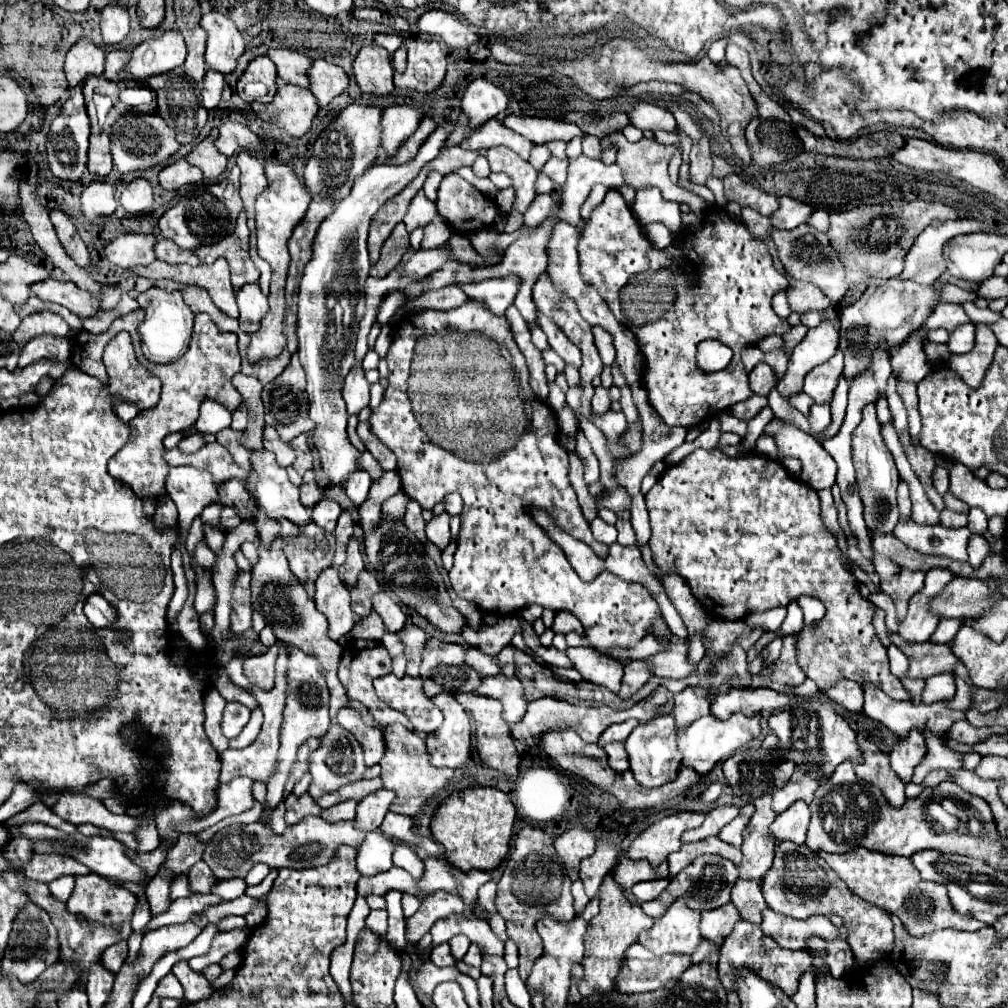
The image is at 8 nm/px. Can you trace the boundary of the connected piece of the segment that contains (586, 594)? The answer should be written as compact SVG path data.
M467 302L461 308L447 312L421 310L419 314L407 314L393 332L393 342L387 352L389 386L383 402L371 412L369 426L371 432L397 456L397 472L409 498L431 510L447 494L461 494L461 532L457 538L455 562L449 570L449 580L457 596L475 602L485 612L499 614L513 614L513 610L521 610L527 604L539 604L553 612L569 610L581 620L585 628L585 642L591 644L591 648L595 648L599 654L609 654L609 650L615 646L633 648L647 634L653 634L657 640L671 640L671 630L667 630L659 604L647 588L625 582L611 572L601 572L601 576L593 582L583 582L567 562L563 550L531 520L527 512L529 506L549 506L545 510L549 510L565 532L591 546L599 558L607 558L609 546L593 538L589 522L583 518L573 486L569 484L569 454L557 440L555 414L549 406L545 406L545 402L529 398L533 394L523 390L525 404L531 404L527 406L531 424L521 440L495 462L467 462L429 440L415 418L407 394L407 378L417 338L437 330L487 334L511 354L513 368L521 378L521 388L523 384L529 384L529 380L527 366L521 362L521 352L513 342L505 316L495 316L491 312L487 314L487 310L477 302Z

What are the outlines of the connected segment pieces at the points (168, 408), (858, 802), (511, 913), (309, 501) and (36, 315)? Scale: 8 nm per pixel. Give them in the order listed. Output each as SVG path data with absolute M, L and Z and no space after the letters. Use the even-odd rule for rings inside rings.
M195 314L191 344L187 352L179 360L163 366L147 362L147 370L151 370L151 374L155 374L163 382L159 404L151 410L139 412L129 422L133 434L127 446L123 446L123 450L119 450L111 458L107 470L115 480L125 482L125 486L129 486L139 498L159 498L165 496L165 480L171 470L167 460L163 458L163 438L171 432L183 432L193 426L199 416L199 406L205 398L221 402L227 410L235 410L241 404L241 396L231 384L231 378L241 370L237 336L231 332L221 332L207 314Z
M845 761L835 768L833 775L825 780L825 790L823 782L815 792L813 802L809 804L811 810L811 824L807 832L807 846L811 850L825 850L825 852L847 852L855 848L865 848L869 846L871 852L881 852L887 856L911 856L913 852L925 850L925 848L935 848L951 854L963 854L969 858L979 858L987 862L989 866L997 866L1007 852L1005 844L1001 840L995 840L993 834L989 832L989 842L981 842L981 836L973 836L981 833L983 824L975 819L970 819L966 825L969 833L959 834L959 832L935 832L925 816L925 802L929 800L933 793L937 793L943 798L953 797L960 803L974 810L982 822L993 820L990 806L985 800L965 792L954 782L942 782L935 789L925 789L917 798L907 800L901 808L891 806L885 798L883 792L869 782L859 782L854 776L853 765L850 761ZM840 785L840 786L835 786ZM950 793L950 795L949 795ZM965 797L965 803L963 801Z
M525 826L517 832L513 842L513 850L503 864L503 876L497 882L497 898L495 898L499 914L507 920L507 936L519 948L519 976L521 980L529 978L533 962L541 956L541 938L535 930L535 922L547 914L557 920L571 920L575 916L573 898L571 898L571 880L559 858L553 838L541 828Z
M313 470L305 472L303 484L301 484L301 502L303 502L303 506L315 506L321 498L323 498L323 492L319 490L319 486L315 482L315 472Z
M43 310L43 312L33 312L33 314L25 316L21 320L19 330L15 330L13 340L17 344L25 344L27 340L31 340L39 334L55 334L55 336L67 338L67 332L69 332L69 326L61 316Z

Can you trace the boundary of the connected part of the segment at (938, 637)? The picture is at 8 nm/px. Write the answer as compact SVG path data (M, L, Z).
M941 618L941 620L939 620L939 626L937 626L937 630L935 630L935 634L931 636L931 640L933 640L933 642L951 642L953 636L955 636L955 632L957 632L957 628L961 626L959 622L961 622L961 620Z

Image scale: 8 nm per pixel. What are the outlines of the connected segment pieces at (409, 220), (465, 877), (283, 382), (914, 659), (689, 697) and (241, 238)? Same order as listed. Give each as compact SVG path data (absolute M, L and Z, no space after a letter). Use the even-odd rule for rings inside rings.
M419 190L417 196L411 200L411 206L403 218L403 224L407 226L409 232L413 232L417 226L427 226L435 216L437 216L435 202L427 200L423 190Z
M448 862L447 865L453 870L455 880L457 880L457 891L465 902L465 908L471 910L471 906L475 904L477 900L477 890L479 886L483 886L485 882L491 880L491 874L489 872L479 872L479 870L473 870L473 872L467 872L467 874L457 870L454 866L451 866Z
M293 356L289 366L281 376L279 384L271 382L263 388L263 406L265 406L265 422L269 426L275 426L279 436L287 442L299 436L301 432L309 432L315 428L315 422L311 422L307 414L307 394L303 390L303 374L299 368L299 362Z
M891 634L891 642L899 646L907 658L909 658L909 676L911 678L929 678L943 672L953 672L957 658L951 654L951 648L947 644L909 644L899 638L899 634Z
M687 686L683 692L675 694L675 708L673 718L679 724L679 728L689 726L693 720L709 714L709 700L699 698L691 686Z
M245 212L239 214L233 234L215 244L203 244L201 248L195 248L195 254L203 264L213 264L219 256L227 258L231 266L231 282L235 288L241 288L249 282L257 282L259 278L259 270L249 258L249 228Z

